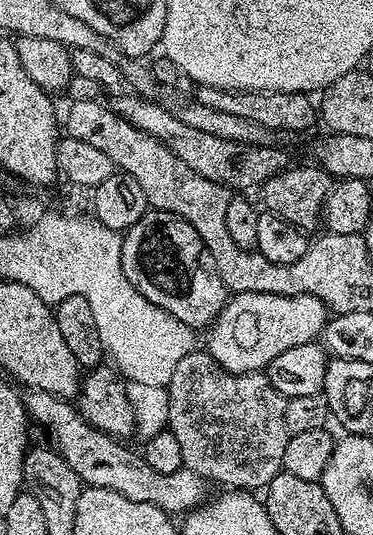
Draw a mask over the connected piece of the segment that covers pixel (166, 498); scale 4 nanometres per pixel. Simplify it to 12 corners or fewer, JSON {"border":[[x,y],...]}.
{"border":[[53,393],[24,394],[32,424],[89,487],[170,515],[205,504],[207,482],[160,473]]}

